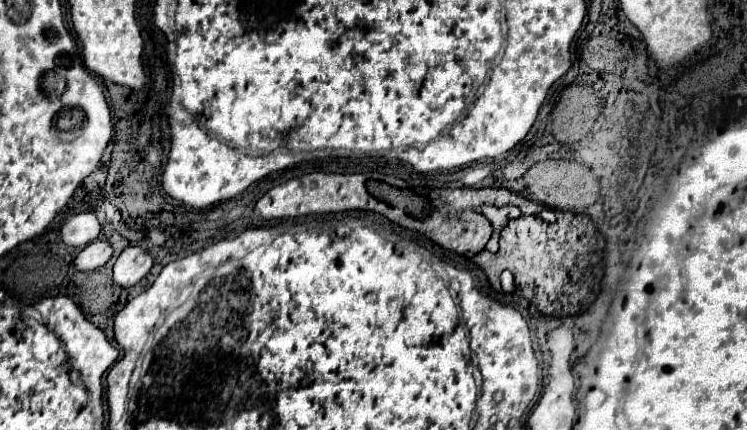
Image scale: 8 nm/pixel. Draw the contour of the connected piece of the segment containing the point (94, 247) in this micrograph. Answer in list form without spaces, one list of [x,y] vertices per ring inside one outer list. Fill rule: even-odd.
[[[97,238],[93,244],[85,246],[83,252],[77,256],[75,260],[75,266],[77,270],[81,272],[87,272],[87,270],[95,270],[103,264],[107,264],[107,260],[113,256],[113,248],[111,244],[105,240],[105,238]]]

